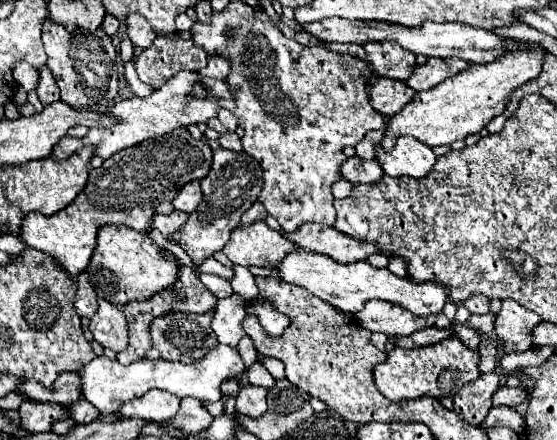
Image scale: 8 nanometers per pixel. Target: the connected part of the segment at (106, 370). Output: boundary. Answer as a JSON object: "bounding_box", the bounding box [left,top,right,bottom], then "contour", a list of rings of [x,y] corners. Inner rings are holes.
{"bounding_box":[79,345,241,415],"contour":[[[217,345],[215,349],[211,349],[205,355],[205,359],[191,363],[191,365],[185,365],[179,361],[163,361],[163,359],[157,359],[157,361],[141,359],[141,361],[135,361],[133,365],[125,367],[119,361],[111,361],[107,357],[97,357],[79,371],[79,377],[81,377],[83,397],[91,405],[95,405],[103,415],[107,415],[107,413],[117,413],[121,409],[121,405],[131,399],[143,397],[143,393],[147,393],[149,389],[163,389],[163,391],[177,395],[179,399],[195,397],[199,401],[219,401],[221,383],[231,377],[237,377],[239,373],[241,373],[239,351],[233,347],[227,347],[227,345]]]}

